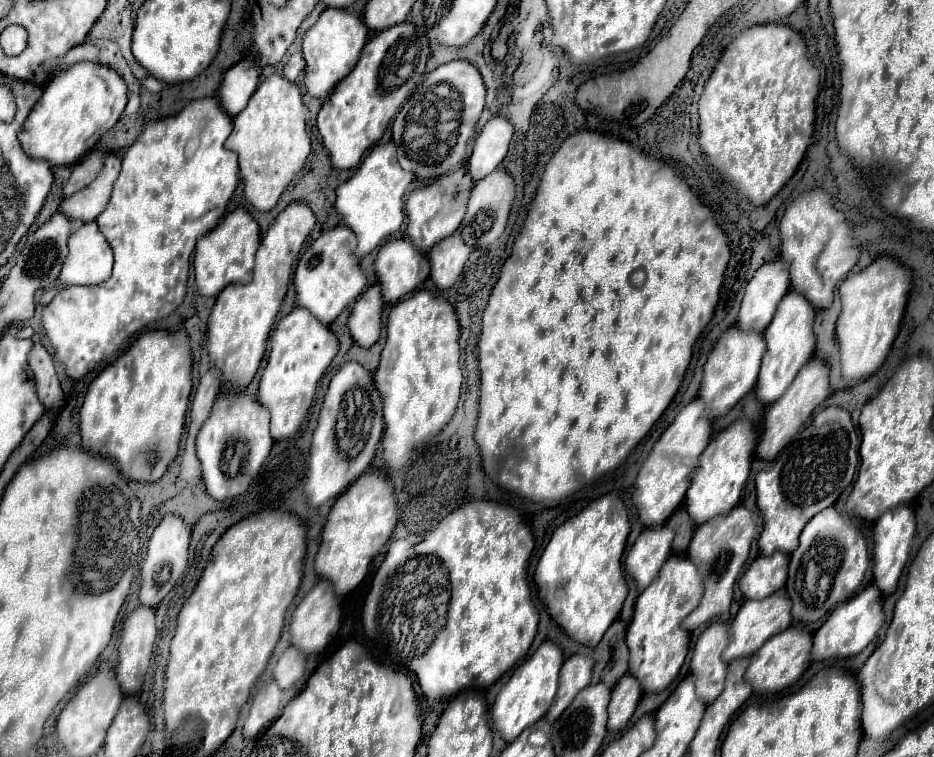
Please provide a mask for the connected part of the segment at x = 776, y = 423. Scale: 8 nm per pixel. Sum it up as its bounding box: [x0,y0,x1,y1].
[756,358,832,460]

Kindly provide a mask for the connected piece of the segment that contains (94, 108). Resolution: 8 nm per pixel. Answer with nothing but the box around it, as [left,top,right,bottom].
[18,62,126,166]

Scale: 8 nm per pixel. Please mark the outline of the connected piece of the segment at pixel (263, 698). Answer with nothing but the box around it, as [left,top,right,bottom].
[244,682,282,740]

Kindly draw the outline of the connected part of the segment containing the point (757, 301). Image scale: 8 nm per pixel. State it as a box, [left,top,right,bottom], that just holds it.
[738,260,790,332]

